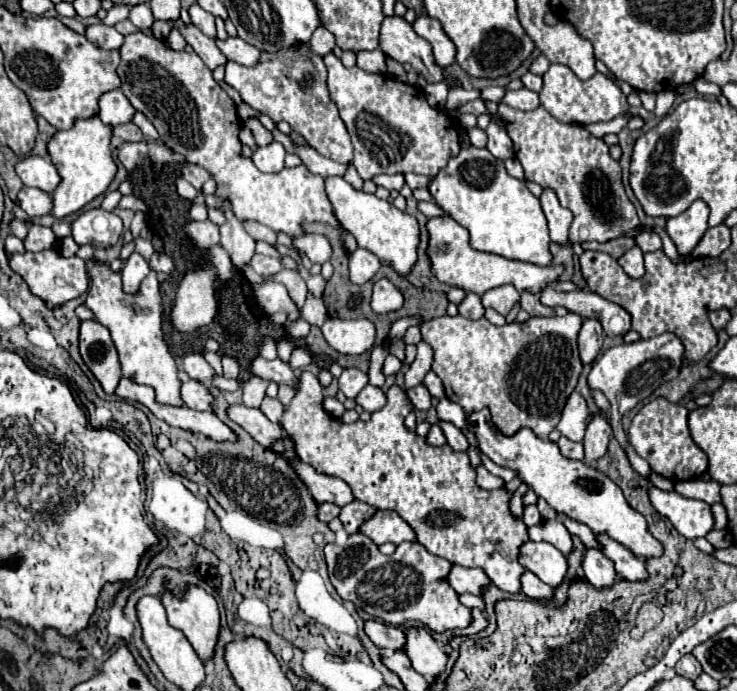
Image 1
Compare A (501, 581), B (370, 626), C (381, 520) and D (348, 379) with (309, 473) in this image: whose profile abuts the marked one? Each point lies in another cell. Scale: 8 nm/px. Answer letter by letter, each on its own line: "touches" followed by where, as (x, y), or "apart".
A: touches (320, 471)
B: apart
C: apart
D: apart

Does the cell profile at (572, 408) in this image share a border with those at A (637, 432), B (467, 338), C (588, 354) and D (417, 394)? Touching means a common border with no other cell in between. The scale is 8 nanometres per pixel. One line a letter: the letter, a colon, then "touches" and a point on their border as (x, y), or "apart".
A: apart
B: touches (563, 408)
C: apart
D: apart

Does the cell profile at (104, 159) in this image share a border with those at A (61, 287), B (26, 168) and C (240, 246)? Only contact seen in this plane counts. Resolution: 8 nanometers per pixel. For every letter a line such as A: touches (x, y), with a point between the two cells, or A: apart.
A: apart
B: touches (57, 173)
C: apart

